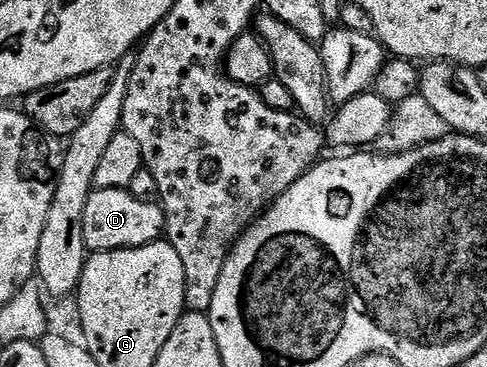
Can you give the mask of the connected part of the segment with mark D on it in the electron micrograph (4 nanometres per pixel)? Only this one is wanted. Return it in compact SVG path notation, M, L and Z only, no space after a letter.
M94 189L83 210L83 239L90 254L134 249L162 240L165 213L157 201L135 199L128 189Z

